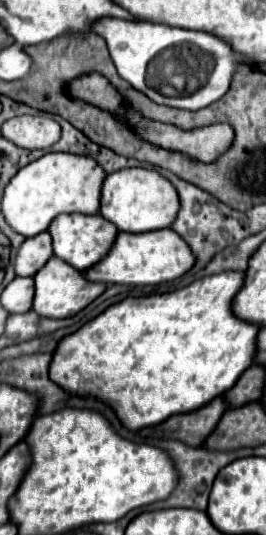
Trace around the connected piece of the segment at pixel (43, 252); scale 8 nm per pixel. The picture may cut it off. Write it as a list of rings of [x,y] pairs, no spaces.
[[[48,232],[26,238],[16,254],[16,276],[34,276],[52,256],[52,238]]]

